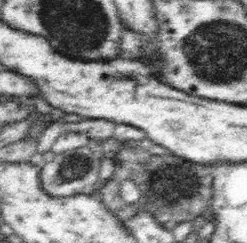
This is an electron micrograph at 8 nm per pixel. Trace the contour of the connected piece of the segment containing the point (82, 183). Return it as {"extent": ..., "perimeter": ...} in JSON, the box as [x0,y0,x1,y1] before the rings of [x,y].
{"extent":[40,144,102,197],"perimeter":[[[95,144],[55,154],[40,168],[40,184],[54,197],[95,193],[102,158]]]}

